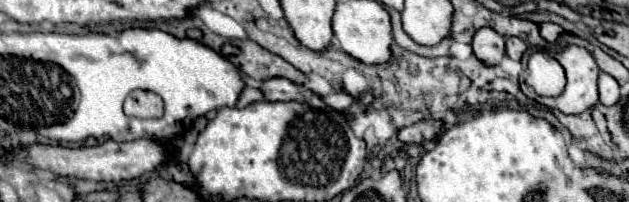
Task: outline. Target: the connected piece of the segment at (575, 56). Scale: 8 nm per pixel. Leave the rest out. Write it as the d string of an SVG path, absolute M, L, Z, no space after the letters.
M567 45L565 49L555 53L555 59L561 63L567 75L567 85L563 93L557 97L541 97L529 87L521 87L527 93L527 97L535 99L537 103L549 109L559 109L567 115L583 113L587 111L587 107L593 107L599 101L597 95L599 67L591 53L585 47Z

